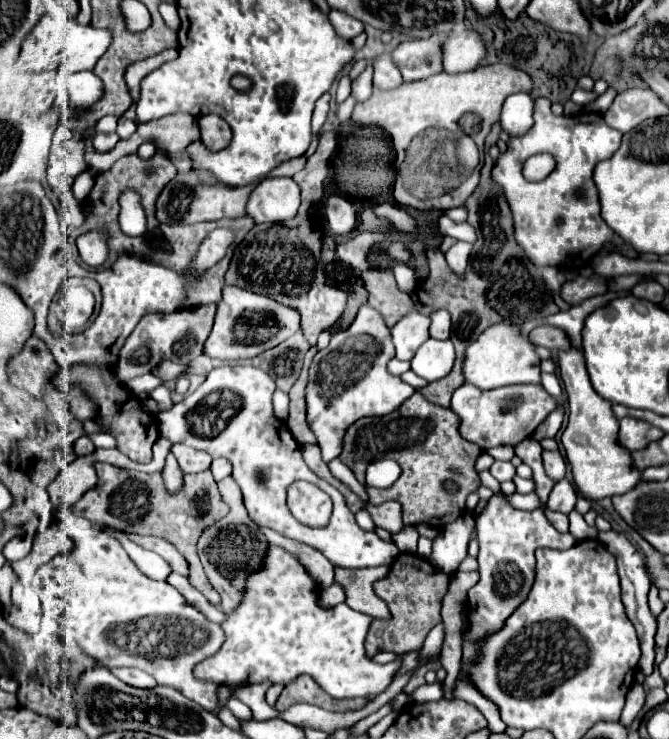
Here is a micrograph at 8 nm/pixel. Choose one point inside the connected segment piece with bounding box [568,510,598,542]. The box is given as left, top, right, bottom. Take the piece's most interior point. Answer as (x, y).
(579, 529)

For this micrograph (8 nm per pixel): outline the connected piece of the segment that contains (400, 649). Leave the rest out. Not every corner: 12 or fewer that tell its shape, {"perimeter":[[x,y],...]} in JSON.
{"perimeter":[[400,554],[374,582],[390,618],[372,620],[366,654],[420,650],[440,622],[450,576]]}

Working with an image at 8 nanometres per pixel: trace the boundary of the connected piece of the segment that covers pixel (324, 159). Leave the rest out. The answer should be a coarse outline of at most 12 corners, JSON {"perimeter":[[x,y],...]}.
{"perimeter":[[324,130],[318,150],[294,176],[302,204],[324,194],[336,130]]}

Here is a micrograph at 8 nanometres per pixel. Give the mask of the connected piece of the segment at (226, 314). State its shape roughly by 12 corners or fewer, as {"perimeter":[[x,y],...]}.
{"perimeter":[[224,286],[204,354],[254,358],[300,330],[298,310]]}

